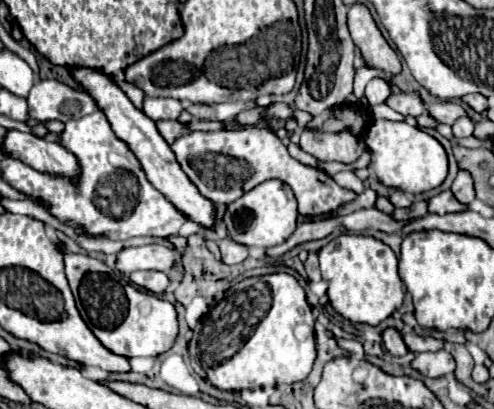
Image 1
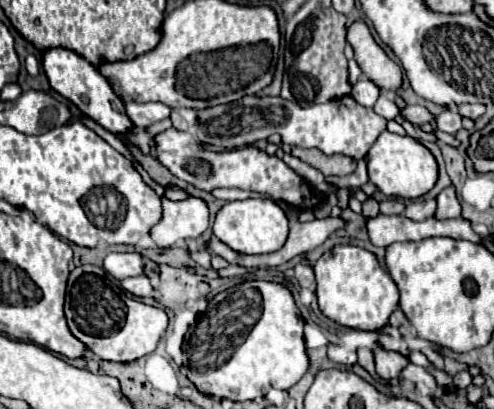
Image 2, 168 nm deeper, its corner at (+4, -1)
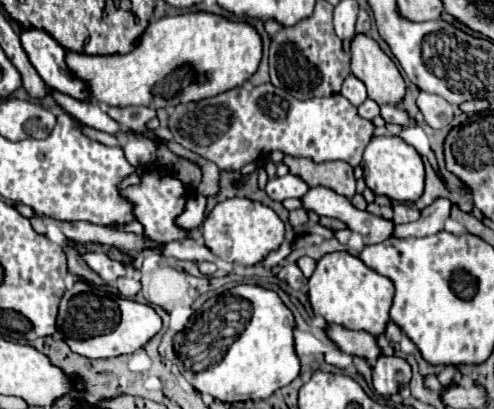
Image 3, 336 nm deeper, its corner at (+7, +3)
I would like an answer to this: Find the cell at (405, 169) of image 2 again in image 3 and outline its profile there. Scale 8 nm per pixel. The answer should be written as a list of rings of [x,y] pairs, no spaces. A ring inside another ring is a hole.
[[[389,135],[373,137],[365,147],[361,167],[365,183],[375,195],[385,195],[391,201],[399,203],[415,203],[423,195],[423,181],[425,181],[423,161],[419,153],[411,145],[407,145],[401,137],[389,137]]]

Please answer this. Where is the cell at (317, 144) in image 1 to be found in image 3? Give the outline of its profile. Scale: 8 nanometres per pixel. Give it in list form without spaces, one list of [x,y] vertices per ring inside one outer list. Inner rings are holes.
[[[285,157],[283,163],[289,167],[291,175],[301,177],[309,189],[311,187],[327,187],[335,193],[351,199],[355,195],[355,177],[353,167],[345,165],[345,161],[333,161],[329,165],[313,165],[313,161],[297,159],[297,157]]]

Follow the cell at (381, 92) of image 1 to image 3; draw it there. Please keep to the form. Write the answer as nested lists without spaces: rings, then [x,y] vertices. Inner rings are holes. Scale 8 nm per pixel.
[[[349,75],[349,77],[343,81],[343,87],[341,87],[339,93],[341,93],[345,99],[349,99],[355,107],[361,105],[361,103],[367,99],[367,89],[365,89],[365,85],[363,85],[357,77],[353,77],[353,75]]]

